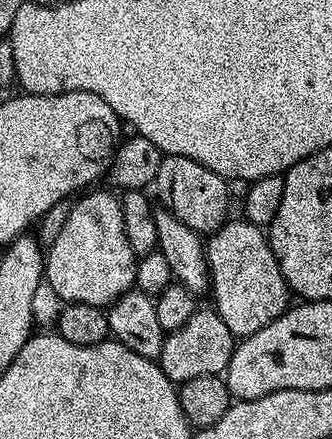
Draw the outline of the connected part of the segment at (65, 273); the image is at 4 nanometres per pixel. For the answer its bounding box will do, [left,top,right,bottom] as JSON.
[45,189,137,307]

